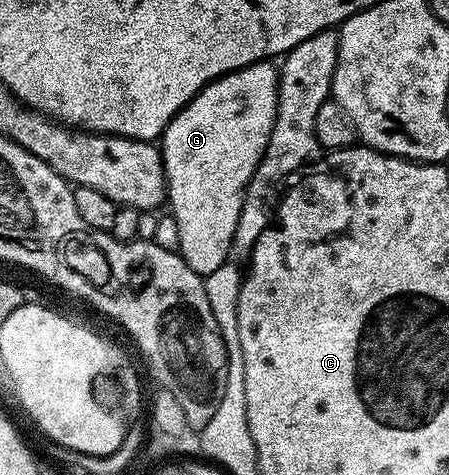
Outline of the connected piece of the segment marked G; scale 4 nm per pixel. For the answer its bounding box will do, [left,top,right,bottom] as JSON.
[160,61,278,275]

